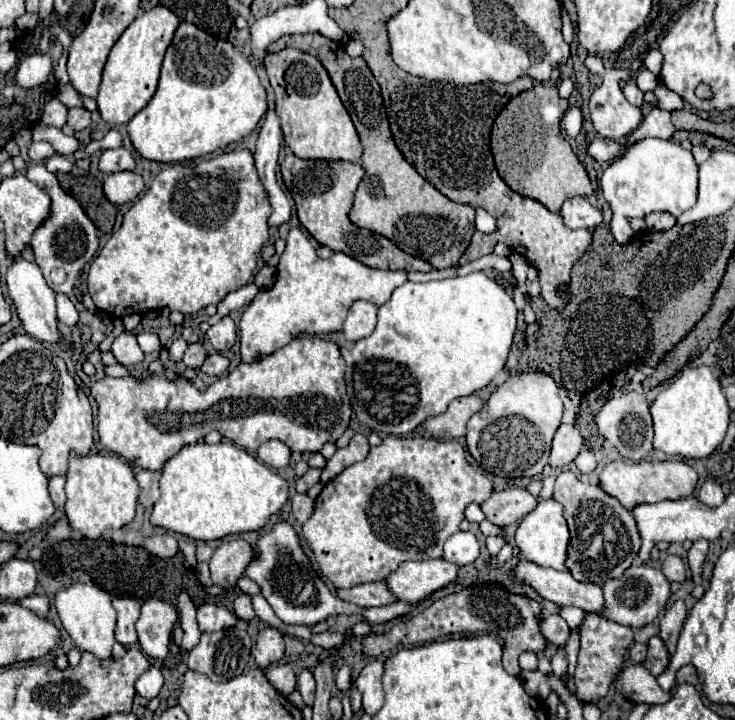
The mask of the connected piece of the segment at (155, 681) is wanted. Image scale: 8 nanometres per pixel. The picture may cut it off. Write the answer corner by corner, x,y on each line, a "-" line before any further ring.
152,666
148,672
144,672
144,674
138,678
138,682
136,682
136,692
138,692
140,696
152,700
154,696
158,696
162,684
164,684
162,672
160,672
156,666

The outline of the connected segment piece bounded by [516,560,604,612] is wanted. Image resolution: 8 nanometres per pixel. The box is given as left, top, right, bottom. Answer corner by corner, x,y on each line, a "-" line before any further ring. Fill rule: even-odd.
520,560
516,566
516,578
532,584
532,588
558,606
578,606
586,612
598,612
604,606
602,588
590,582
578,582
568,570
558,572
554,568
544,568
528,560

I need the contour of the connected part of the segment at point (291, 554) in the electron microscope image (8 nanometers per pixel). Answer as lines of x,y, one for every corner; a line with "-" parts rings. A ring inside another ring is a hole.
278,522
272,528
272,532
264,534
258,540
256,558
248,566
246,576
250,580
254,580
256,584
260,584
262,596
274,608
276,616
286,624
314,626
314,624
326,620
328,616
336,616
336,614
346,614
346,616
362,614
370,624
378,624
378,622
388,622
392,618
404,616
404,614
408,614
416,608
414,604
404,604
404,602
392,602
392,604
378,606
378,608
360,608
356,604
350,604
350,602
344,602
344,600
336,598
328,590
328,586
320,580
320,576
312,570
312,564
306,558
304,550
300,548
298,536
296,536
294,528
288,522

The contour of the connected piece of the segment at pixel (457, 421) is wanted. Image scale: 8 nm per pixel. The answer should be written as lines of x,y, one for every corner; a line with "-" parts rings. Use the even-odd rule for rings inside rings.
476,394
452,400
444,414
432,416
424,422
424,428
438,440
454,440
466,434
466,422
484,406
484,400

